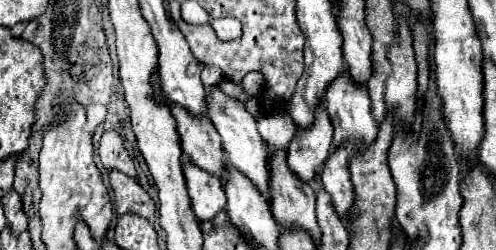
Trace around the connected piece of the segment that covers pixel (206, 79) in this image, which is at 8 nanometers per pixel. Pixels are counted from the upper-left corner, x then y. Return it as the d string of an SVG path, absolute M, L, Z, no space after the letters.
M205 66L201 73L201 80L206 88L215 86L223 78L223 73L216 66Z

